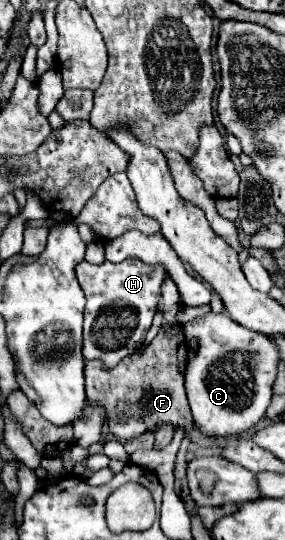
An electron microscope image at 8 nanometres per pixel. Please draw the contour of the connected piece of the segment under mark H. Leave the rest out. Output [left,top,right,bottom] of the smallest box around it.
[76,258,166,370]

